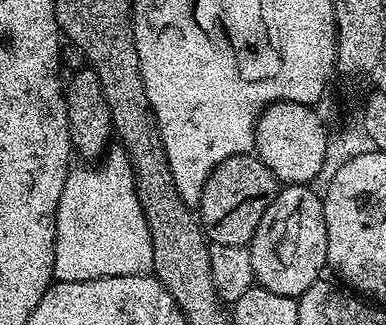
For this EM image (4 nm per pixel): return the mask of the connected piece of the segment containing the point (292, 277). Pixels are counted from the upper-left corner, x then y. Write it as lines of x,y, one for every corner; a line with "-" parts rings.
306,184
280,187
265,210
249,245
258,287
298,298
324,275
328,262
323,197
313,189

